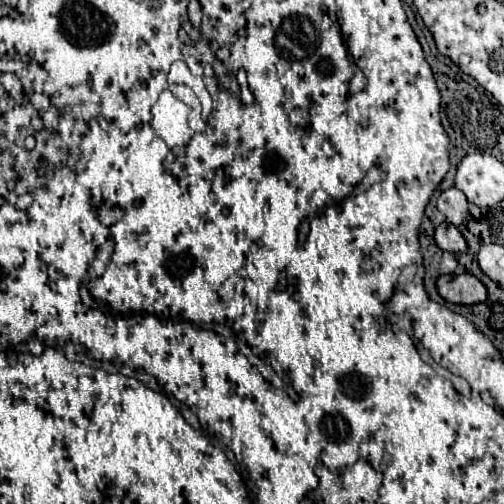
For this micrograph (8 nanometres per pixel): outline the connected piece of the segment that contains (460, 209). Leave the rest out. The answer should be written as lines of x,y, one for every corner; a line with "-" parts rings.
451,187
437,197
437,209
451,225
461,225
467,215
467,199
459,189

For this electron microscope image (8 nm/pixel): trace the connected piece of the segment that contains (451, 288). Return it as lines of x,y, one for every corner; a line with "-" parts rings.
441,275
437,279
437,293
449,301
449,303
459,303
459,305
475,305
487,299
487,289
485,285
469,275

